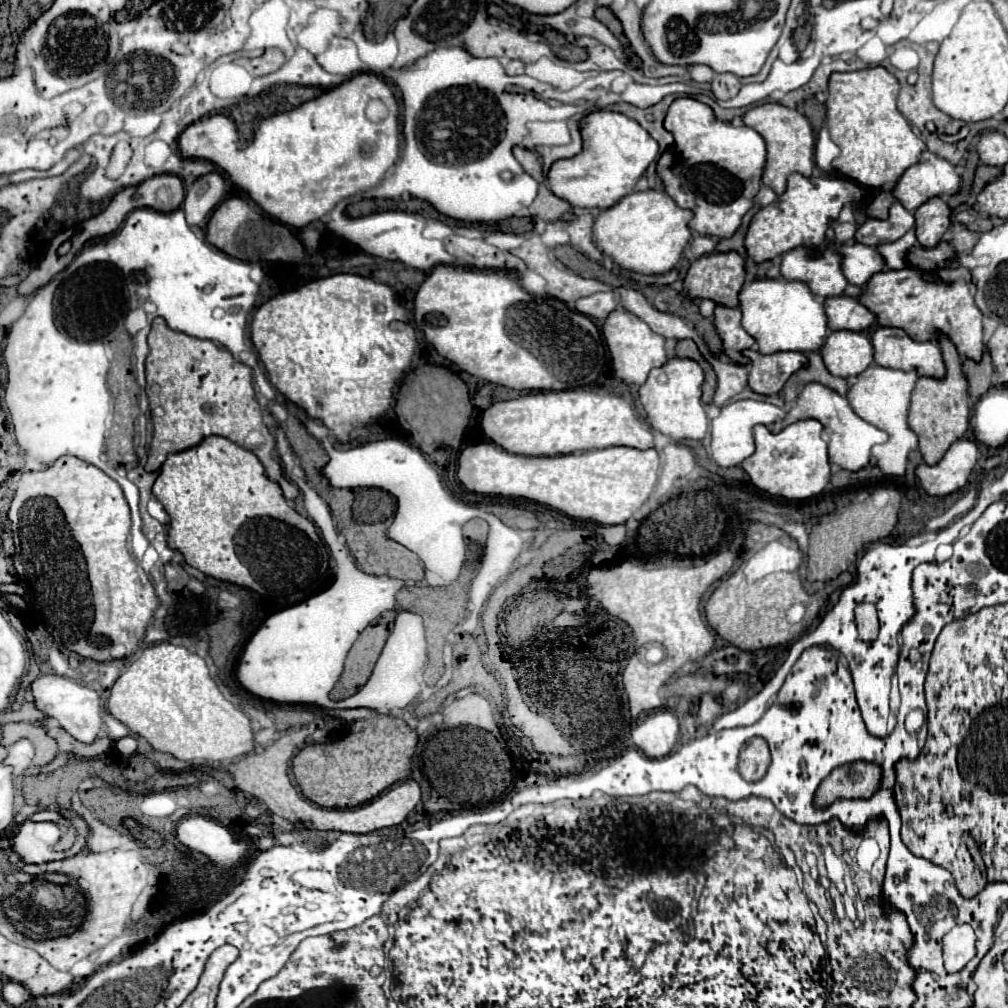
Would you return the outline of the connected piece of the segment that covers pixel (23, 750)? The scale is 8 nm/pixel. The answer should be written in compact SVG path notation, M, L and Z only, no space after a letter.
M20 740L14 746L8 748L8 758L4 760L4 764L14 768L14 774L20 776L26 768L32 766L32 744L28 740Z

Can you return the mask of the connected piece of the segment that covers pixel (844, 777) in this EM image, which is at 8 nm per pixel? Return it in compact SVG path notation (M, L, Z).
M852 762L836 768L822 780L814 794L816 808L828 808L840 798L870 798L882 786L882 766L870 762Z

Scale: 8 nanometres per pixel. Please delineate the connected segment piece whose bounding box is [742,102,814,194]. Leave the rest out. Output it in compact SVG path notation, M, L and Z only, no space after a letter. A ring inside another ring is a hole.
M760 104L744 114L744 124L754 128L766 142L766 168L762 182L770 186L776 194L782 194L786 190L786 180L790 174L798 172L802 176L812 176L814 168L814 132L810 128L810 122L806 116L802 116L798 110L786 108L782 104Z

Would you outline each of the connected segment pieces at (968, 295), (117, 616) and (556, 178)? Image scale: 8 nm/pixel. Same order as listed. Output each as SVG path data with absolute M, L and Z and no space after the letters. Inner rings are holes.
M904 268L904 270L884 270L874 274L860 302L876 314L876 322L880 326L894 326L906 330L906 334L916 342L926 342L936 338L938 334L948 336L958 354L980 362L986 346L982 340L982 312L974 304L974 284L970 282L968 268L938 268L938 280L926 280L922 270Z
M64 456L60 460L56 460L54 466L42 470L42 472L26 472L18 484L18 490L14 494L12 506L8 510L8 518L12 522L12 536L14 536L14 544L16 544L16 554L14 554L14 568L16 568L16 580L20 586L24 586L26 594L24 600L28 604L30 614L50 632L50 636L62 644L64 648L90 658L94 662L110 662L110 660L120 660L120 658L128 658L140 644L140 638L144 636L144 630L159 605L159 597L157 594L168 594L167 583L164 577L164 568L149 572L149 575L142 570L140 564L134 562L132 553L132 545L130 542L130 508L126 504L126 498L120 490L120 486L106 476L102 470L98 470L92 464L86 464L74 456Z
M606 110L588 114L582 120L582 134L584 150L576 158L554 162L548 172L548 186L572 206L606 210L634 190L638 178L658 158L658 144L636 120Z

